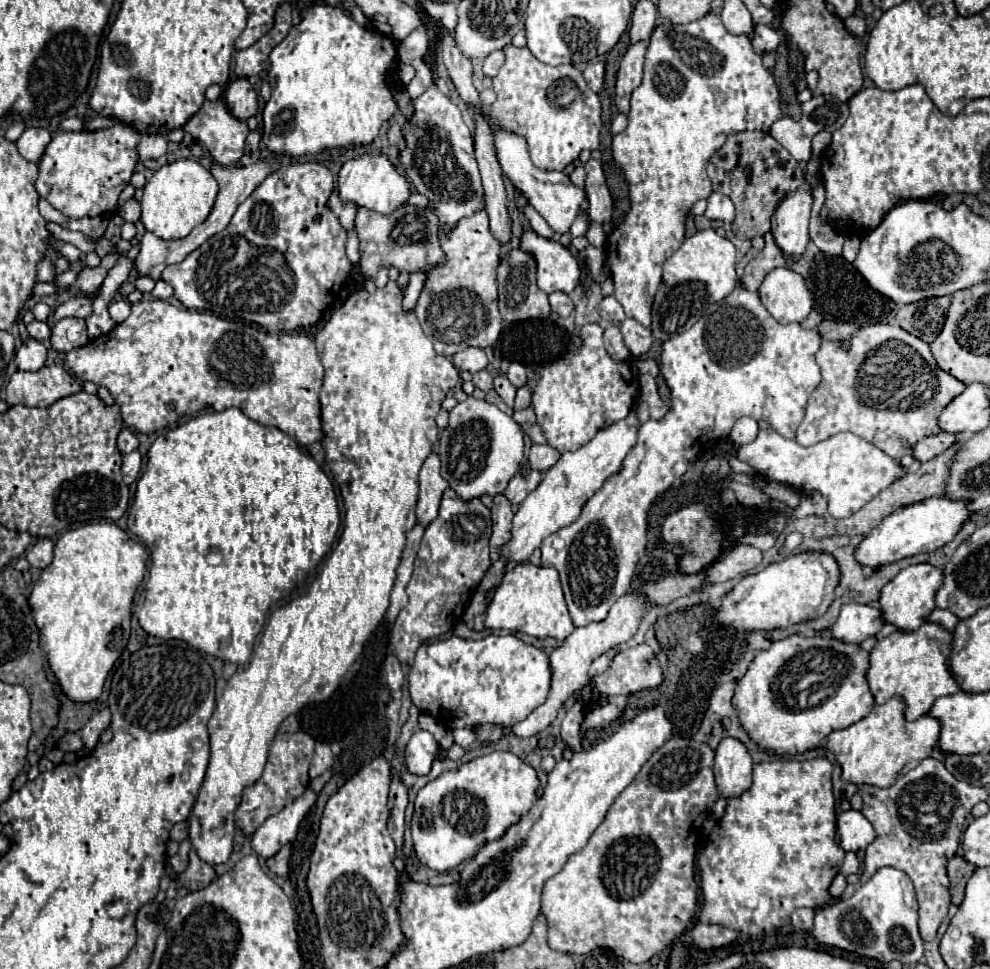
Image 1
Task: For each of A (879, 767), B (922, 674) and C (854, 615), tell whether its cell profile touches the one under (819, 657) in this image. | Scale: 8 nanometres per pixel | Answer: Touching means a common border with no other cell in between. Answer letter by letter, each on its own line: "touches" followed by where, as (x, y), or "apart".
A: touches (848, 726)
B: touches (866, 681)
C: touches (845, 641)

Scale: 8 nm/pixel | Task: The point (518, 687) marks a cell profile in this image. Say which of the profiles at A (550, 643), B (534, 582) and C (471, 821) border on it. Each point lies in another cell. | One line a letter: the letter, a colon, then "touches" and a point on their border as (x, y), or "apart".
A: touches (529, 644)
B: touches (502, 632)
C: apart

